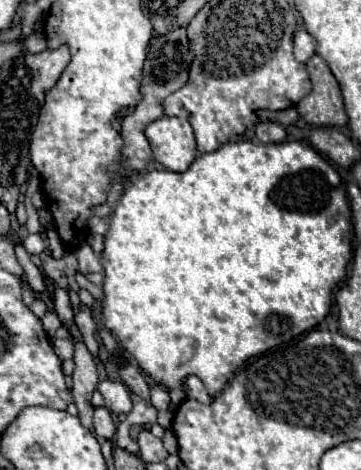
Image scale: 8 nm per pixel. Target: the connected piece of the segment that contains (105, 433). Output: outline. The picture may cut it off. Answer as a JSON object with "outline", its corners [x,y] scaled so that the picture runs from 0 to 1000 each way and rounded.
{"outline":[[[271,866],[260,870],[260,917],[288,930],[288,934],[310,934],[321,921],[321,904],[316,904],[316,887],[299,870]]]}

